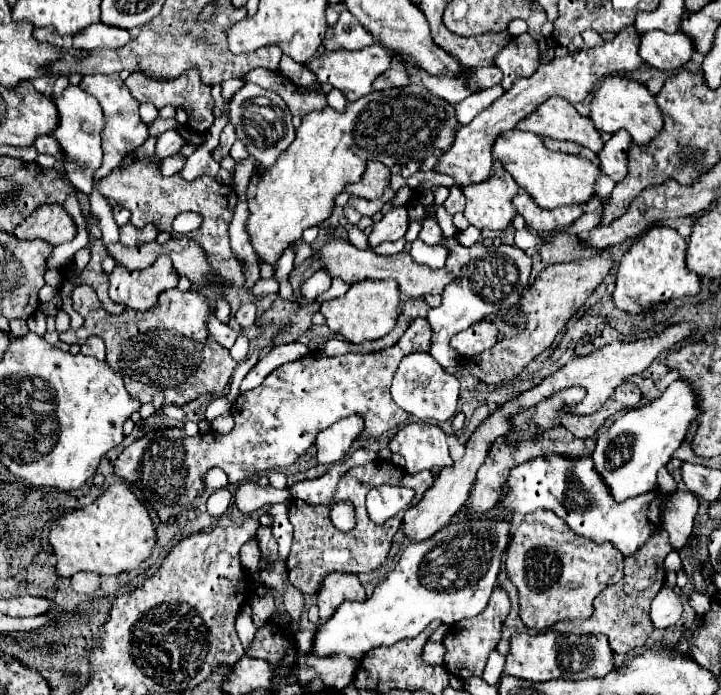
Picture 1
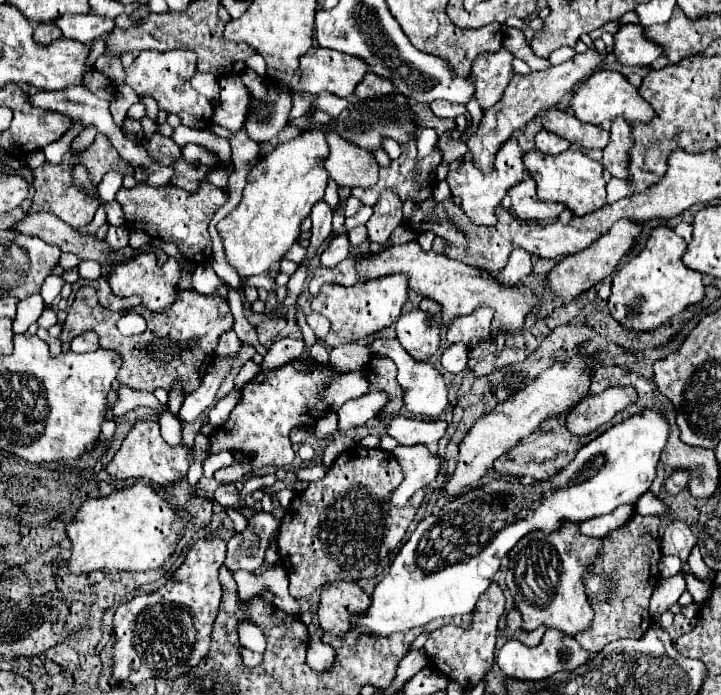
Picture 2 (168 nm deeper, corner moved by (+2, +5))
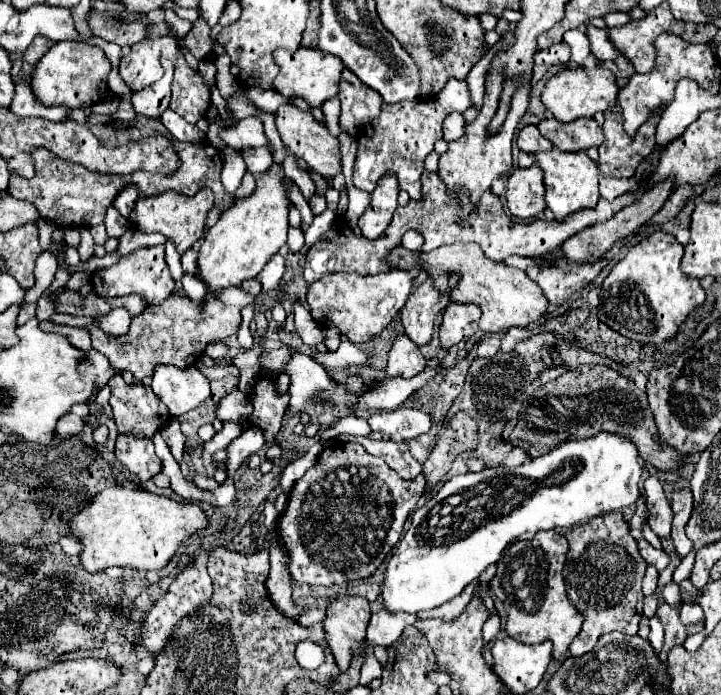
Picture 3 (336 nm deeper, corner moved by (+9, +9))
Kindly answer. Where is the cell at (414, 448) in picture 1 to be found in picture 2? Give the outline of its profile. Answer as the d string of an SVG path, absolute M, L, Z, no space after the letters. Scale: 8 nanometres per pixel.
M423 444L397 446L393 454L405 474L405 480L399 486L399 506L403 506L415 490L425 488L429 482L435 480L441 460L435 454L431 454Z

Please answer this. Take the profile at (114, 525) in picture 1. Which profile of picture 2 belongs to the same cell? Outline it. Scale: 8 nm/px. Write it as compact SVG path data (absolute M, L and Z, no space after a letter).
M137 482L125 490L117 490L103 498L83 502L77 516L67 524L67 536L73 542L69 570L73 574L87 574L93 570L103 572L147 572L161 568L183 538L183 528L173 530L173 522L181 520L185 526L191 520L183 508L167 502L159 490L145 482Z

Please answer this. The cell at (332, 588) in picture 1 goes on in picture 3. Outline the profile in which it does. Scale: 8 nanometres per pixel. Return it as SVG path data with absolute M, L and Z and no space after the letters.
M340 596L326 608L324 634L340 670L358 654L370 620L370 602L362 596Z

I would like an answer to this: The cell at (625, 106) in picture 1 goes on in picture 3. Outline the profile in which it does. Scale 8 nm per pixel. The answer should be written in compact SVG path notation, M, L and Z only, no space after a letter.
M578 66L578 68L562 70L554 78L550 78L542 92L542 102L554 114L554 118L558 118L560 122L572 122L582 116L590 118L596 112L606 112L616 108L618 92L620 88L616 86L616 76L610 70Z

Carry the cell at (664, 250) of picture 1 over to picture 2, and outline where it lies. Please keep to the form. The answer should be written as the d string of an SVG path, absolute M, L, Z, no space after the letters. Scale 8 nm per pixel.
M657 226L651 232L645 248L633 260L621 266L621 270L613 276L609 296L609 312L621 326L633 332L657 330L687 306L703 300L705 286L701 282L701 274L689 270L681 260L685 250L687 242L681 236L667 226Z

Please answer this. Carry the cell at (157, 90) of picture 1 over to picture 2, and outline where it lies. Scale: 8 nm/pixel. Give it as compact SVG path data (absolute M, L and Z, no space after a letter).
M143 50L135 62L127 68L127 86L131 86L139 96L151 94L159 108L177 114L181 118L183 126L189 128L207 128L213 118L213 104L199 92L195 92L189 84L189 78L197 70L195 66L197 58L189 50L169 50L169 52L157 52L157 50Z

